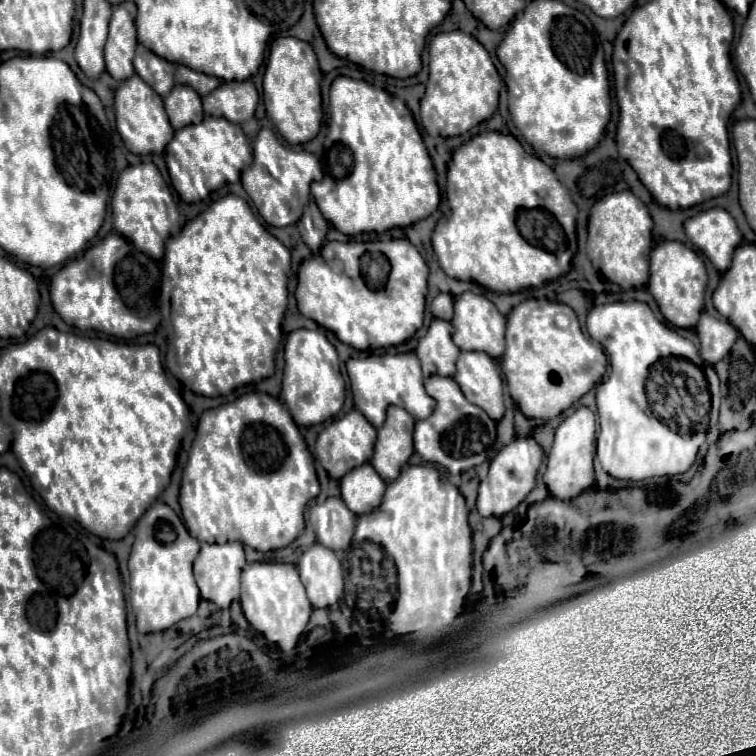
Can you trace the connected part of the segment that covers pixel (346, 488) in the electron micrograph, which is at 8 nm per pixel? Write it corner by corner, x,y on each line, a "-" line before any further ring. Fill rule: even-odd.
365,463
341,479
341,497
355,515
365,515
379,507
387,483

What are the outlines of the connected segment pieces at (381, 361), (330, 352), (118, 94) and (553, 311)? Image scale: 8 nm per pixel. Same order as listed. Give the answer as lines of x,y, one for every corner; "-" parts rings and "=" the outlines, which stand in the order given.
385,353
385,355
369,355
369,357
359,357
359,359
349,359
347,375
349,375
355,407
377,429
383,425
385,411
389,405
407,409
415,419
427,419
435,407
433,397
429,397
423,387
421,365
419,365
415,353
395,353
395,355
=
297,329
285,341
285,369
279,399
289,407
299,427
309,427
337,415
345,401
345,381
339,369
339,357
327,335
319,329
=
133,75
125,79
115,91
115,115
117,115
117,131
125,143
125,147
135,155
163,153
165,145
173,139
173,127
165,117
161,97
141,81
141,77
=
527,299
515,305
507,317
505,341
503,373
509,393
525,417
557,417
595,387
607,367
603,349
583,335
575,311
565,303

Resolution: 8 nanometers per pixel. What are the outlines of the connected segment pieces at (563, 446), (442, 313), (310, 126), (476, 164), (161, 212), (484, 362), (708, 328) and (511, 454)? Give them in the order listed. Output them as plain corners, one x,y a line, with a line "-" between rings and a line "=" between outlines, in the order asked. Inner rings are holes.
581,405
563,419
563,423
555,431
555,443
547,457
547,471
543,481
553,497
569,501
577,497
581,491
589,489
595,483
593,475
593,457
595,457
595,415
589,407
=
439,293
431,303
431,313
439,319
451,321
451,317
453,317
453,297
449,293
=
277,37
271,43
269,61
263,77
263,103
269,121
289,145
311,141
321,127
321,69
309,43
297,37
=
487,131
471,141
463,143
453,153
448,163
447,183
445,185
447,201
449,201
449,215
443,225
435,227
433,231
433,251
439,259
441,269
459,281
475,281
491,291
497,293
515,293
527,287
539,287
545,281
553,281
570,270
573,249
564,253
551,253
535,247
521,236
517,228
516,216
519,209
547,209
557,221
561,223
564,233
575,241
575,217
577,207
567,191
567,187
557,179
551,167
528,154
521,143
513,135
503,135
499,131
=
141,163
135,167
127,167
117,179
110,205
113,209
114,231
133,241
133,245
141,249
145,255
162,260
165,239
180,232
181,222
177,202
155,163
=
463,351
457,359
457,373
453,379
473,405
485,409
495,421
503,417
503,381
487,353
=
701,313
699,325
695,327
701,341
701,359
705,363
717,363
729,355
739,331
729,321
719,321
709,313
=
533,437
525,439
515,439
513,443
505,445
493,459
489,467
489,475
479,487
479,497
477,497
477,511
483,517
501,517
509,511
513,511
535,487
537,479
537,469
543,461
543,449
537,445

